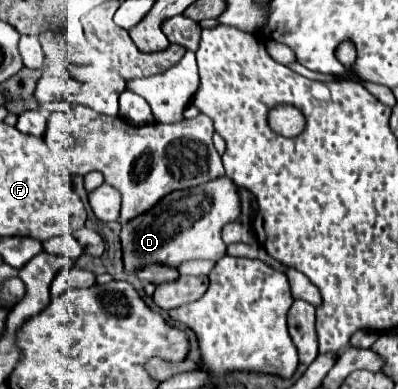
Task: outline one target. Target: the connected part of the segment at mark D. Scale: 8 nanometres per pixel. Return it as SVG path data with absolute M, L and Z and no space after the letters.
M218 177L196 189L174 191L164 197L154 209L136 217L136 221L122 225L122 249L126 271L136 271L138 267L150 263L162 263L178 267L188 259L212 259L218 261L226 255L226 243L222 241L222 227L226 223L240 221L242 205L238 187L230 177Z

